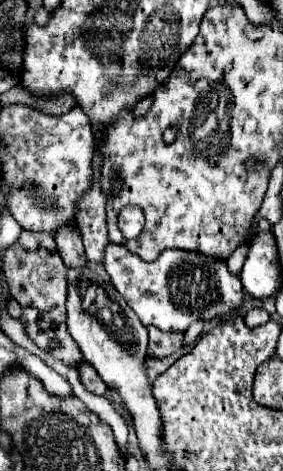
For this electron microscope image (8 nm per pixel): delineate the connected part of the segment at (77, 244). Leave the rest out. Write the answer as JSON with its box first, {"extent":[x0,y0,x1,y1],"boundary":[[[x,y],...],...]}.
{"extent":[54,226,88,270],"boundary":[[[64,226],[62,230],[56,232],[54,238],[56,238],[58,252],[68,268],[84,270],[84,266],[88,266],[88,258],[84,254],[84,244],[76,230],[72,230],[72,228],[68,230],[68,226]]]}

